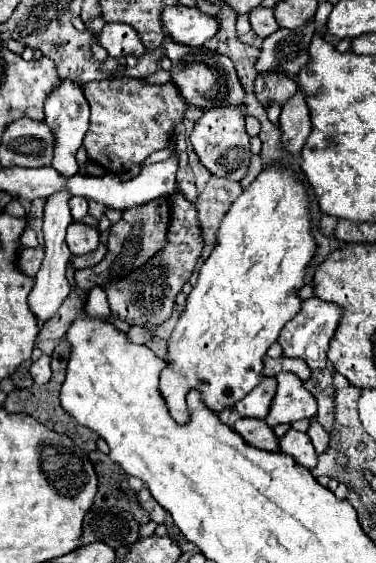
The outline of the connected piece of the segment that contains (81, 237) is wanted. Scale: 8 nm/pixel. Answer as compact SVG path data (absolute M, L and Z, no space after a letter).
M73 222L67 228L67 246L71 254L89 254L99 244L99 232L95 226Z

